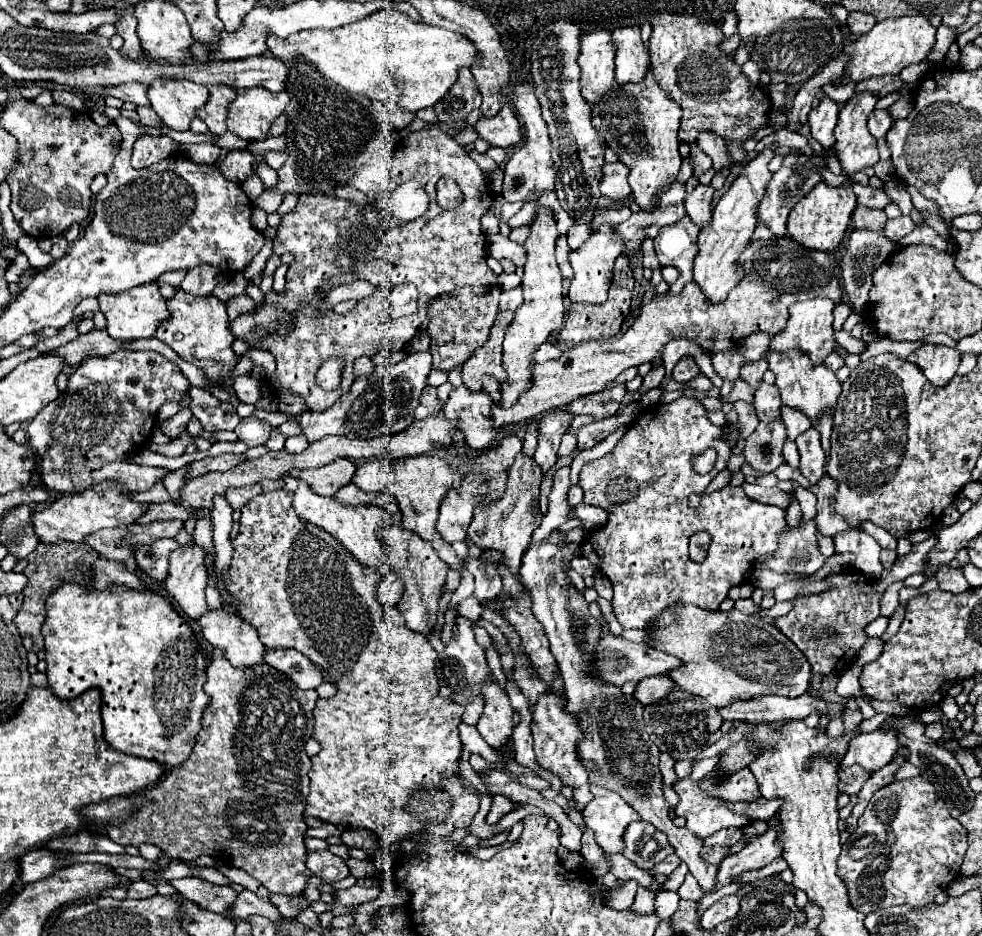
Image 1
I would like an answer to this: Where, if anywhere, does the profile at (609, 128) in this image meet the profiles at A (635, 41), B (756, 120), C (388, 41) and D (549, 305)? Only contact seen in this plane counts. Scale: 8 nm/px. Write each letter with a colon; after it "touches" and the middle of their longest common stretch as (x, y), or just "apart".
A: touches (634, 82)
B: touches (671, 100)
C: apart
D: apart

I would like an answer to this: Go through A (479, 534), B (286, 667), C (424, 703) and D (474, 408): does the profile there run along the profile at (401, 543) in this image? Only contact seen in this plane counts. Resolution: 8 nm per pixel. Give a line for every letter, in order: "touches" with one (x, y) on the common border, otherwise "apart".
A: apart
B: apart
C: touches (418, 633)
D: apart

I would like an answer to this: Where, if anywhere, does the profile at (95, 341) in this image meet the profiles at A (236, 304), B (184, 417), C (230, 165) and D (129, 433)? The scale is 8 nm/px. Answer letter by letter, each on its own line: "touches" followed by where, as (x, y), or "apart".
A: apart
B: apart
C: apart
D: touches (94, 356)

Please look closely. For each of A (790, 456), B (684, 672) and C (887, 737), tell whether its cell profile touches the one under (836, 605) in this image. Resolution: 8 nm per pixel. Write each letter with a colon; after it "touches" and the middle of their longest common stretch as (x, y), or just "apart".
A: apart
B: touches (796, 645)
C: apart

